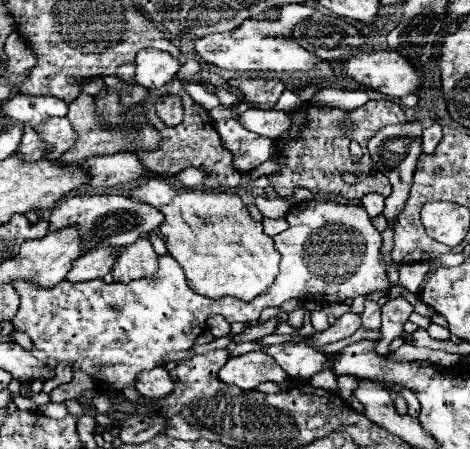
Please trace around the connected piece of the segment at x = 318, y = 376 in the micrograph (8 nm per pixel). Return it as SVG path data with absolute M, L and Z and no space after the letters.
M329 369L316 373L309 382L315 388L329 391L336 391L337 389L337 376Z

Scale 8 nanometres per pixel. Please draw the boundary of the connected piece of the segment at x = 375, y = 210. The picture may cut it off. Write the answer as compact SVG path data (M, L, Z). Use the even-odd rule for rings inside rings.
M367 193L367 195L361 199L361 203L363 203L363 207L367 209L367 215L369 215L369 217L377 217L377 215L383 211L383 201L385 201L385 197L379 195L379 193Z

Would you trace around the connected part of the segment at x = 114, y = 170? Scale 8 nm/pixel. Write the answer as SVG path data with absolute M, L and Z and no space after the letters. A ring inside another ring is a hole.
M115 153L91 157L85 161L85 169L89 169L91 187L115 187L137 183L147 175L147 169L141 165L137 153Z

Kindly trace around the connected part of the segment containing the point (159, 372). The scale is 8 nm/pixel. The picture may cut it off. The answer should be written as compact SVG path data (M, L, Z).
M161 365L161 367L157 367L157 369L151 369L151 371L141 373L141 377L137 377L135 389L137 389L143 397L157 401L157 399L165 399L167 395L173 393L175 381L171 379L169 371Z

